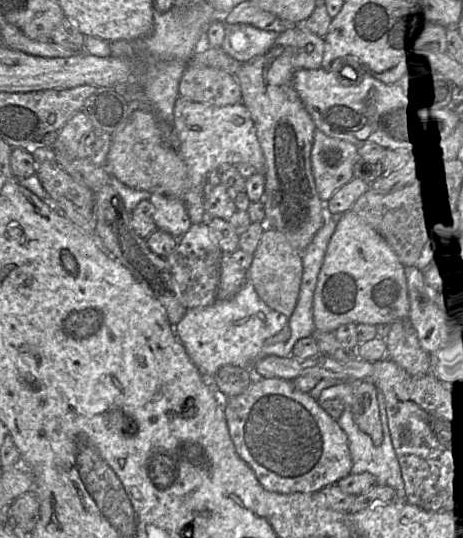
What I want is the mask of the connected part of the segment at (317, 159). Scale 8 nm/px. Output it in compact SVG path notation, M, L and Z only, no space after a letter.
M315 129L311 147L311 168L316 191L326 203L332 194L353 176L358 147Z

